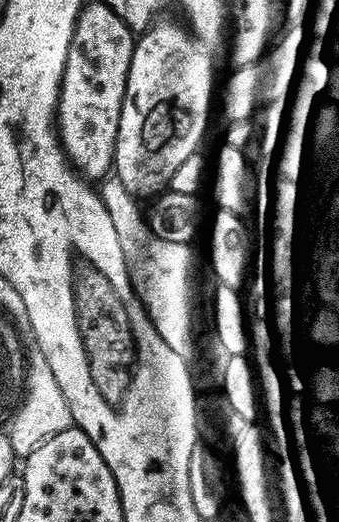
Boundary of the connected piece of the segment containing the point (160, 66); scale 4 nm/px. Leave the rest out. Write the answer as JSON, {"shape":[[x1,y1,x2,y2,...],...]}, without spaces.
{"shape":[[160,18,158,21,152,22,135,39,135,48,131,54,131,64,129,65,129,73,127,74,127,84,125,85,125,97,121,105,121,121,117,129,117,141,115,142,115,161,113,164,114,178,121,181,121,185,125,185,125,189,129,194,142,197,154,197,164,190,170,184,173,172,180,167,189,157,193,157,202,147,203,138,207,135,207,122,211,119,211,94,216,94,217,83,215,87,215,63,211,60,212,52,207,44,195,38,190,30,182,22,174,23,171,19]]}

